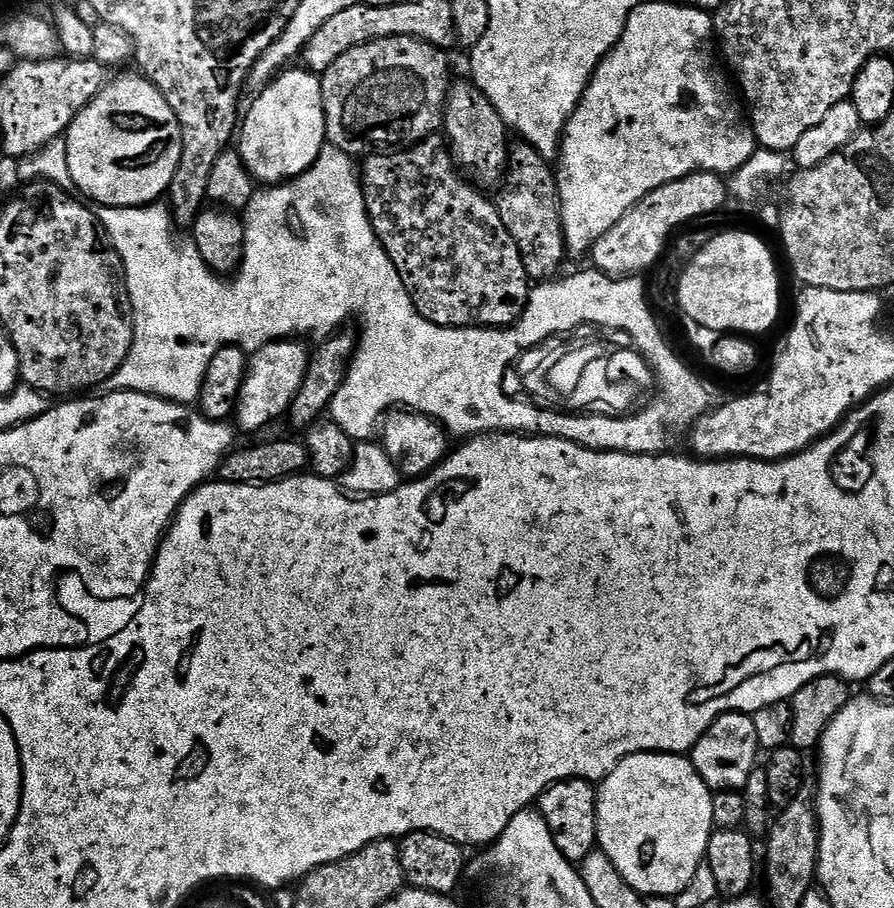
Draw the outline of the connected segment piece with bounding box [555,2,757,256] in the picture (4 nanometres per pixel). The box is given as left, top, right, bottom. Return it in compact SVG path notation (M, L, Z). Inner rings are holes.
M682 2L676 4L644 4L637 3L636 9L628 15L628 22L624 26L624 33L618 43L608 51L600 65L593 72L588 81L588 89L580 100L580 105L568 119L564 128L564 135L560 142L558 153L558 167L555 169L556 185L560 195L560 221L564 231L564 247L569 253L580 256L592 248L595 240L611 233L616 223L635 206L639 200L646 198L654 190L666 186L670 182L689 176L692 172L715 172L717 174L735 174L743 164L751 158L753 149L757 147L756 137L752 135L745 117L728 108L728 96L720 89L716 76L712 73L712 52L708 49L714 40L714 20L705 9L688 8Z

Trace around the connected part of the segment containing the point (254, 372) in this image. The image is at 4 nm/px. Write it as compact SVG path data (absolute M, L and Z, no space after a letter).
M292 338L273 340L272 343L255 349L248 356L248 371L244 374L234 409L235 423L240 423L246 431L256 432L259 428L274 423L283 412L285 415L291 409L293 400L304 384L310 355L309 349L306 350L296 343L300 342Z

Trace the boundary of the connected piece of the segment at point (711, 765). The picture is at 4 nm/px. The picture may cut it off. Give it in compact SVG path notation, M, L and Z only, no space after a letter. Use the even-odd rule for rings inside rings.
M726 712L702 734L691 750L690 759L708 788L716 792L740 792L746 786L750 774L758 767L756 752L760 751L751 715L746 712Z

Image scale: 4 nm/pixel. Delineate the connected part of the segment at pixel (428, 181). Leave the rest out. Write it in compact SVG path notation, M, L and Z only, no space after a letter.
M433 134L403 150L369 155L363 164L364 205L372 220L372 229L390 262L394 262L416 312L443 328L506 328L516 323L528 304L530 291L522 254L518 246L514 246L510 230L502 226L495 203L487 200L480 193L483 191L458 171L447 143Z

